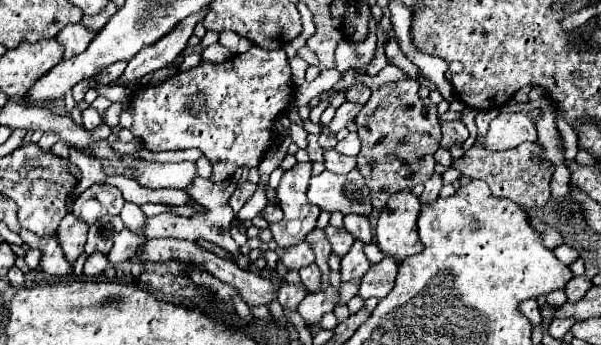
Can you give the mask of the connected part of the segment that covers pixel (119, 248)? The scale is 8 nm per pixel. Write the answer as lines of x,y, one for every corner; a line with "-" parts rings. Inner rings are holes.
121,230
119,234
115,234
113,238
113,248
109,252
109,260
117,266
125,260
129,260
135,252
137,252
137,246
141,244
141,238
139,234
133,234
131,230

